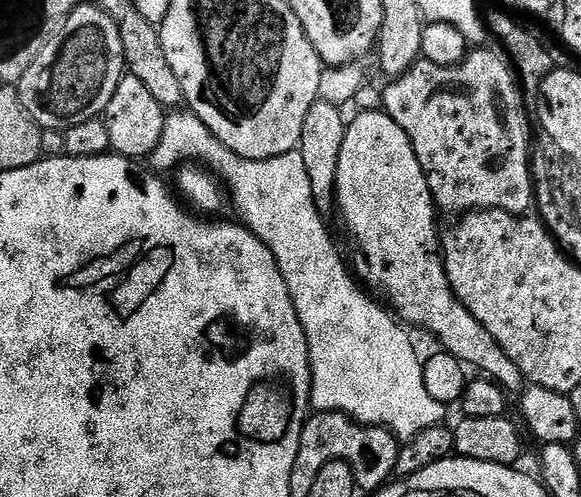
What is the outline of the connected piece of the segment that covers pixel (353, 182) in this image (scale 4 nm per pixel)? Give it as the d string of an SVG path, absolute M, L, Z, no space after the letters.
M384 111L362 112L354 117L347 124L340 151L335 206L337 212L340 211L351 241L362 255L358 261L358 269L363 277L361 280L375 294L383 293L387 301L385 304L407 326L415 325L418 329L427 329L442 344L439 346L462 362L463 366L471 370L479 369L482 372L479 374L495 381L507 394L521 394L524 378L520 367L516 367L516 363L512 363L512 359L504 355L504 347L500 347L500 343L496 343L496 339L492 339L492 335L484 331L482 324L459 303L458 297L452 291L446 274L446 262L442 256L440 229L438 233L438 221L434 218L434 196L420 167L420 159L416 159L416 151L412 151L408 135L404 135L402 128Z

